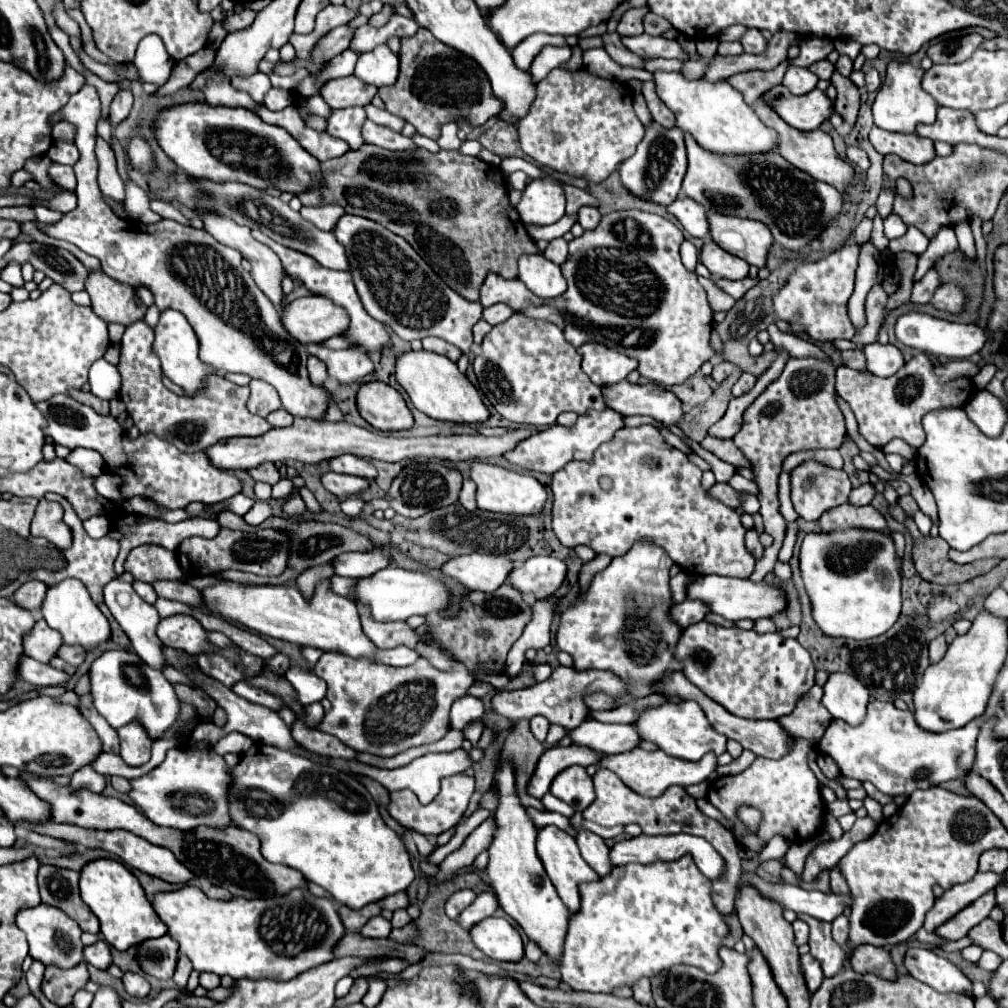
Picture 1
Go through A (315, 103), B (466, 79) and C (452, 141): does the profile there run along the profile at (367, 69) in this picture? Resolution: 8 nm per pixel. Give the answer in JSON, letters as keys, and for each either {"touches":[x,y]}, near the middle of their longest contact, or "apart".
{"A":"apart","B":{"touches":[397,75]},"C":"apart"}

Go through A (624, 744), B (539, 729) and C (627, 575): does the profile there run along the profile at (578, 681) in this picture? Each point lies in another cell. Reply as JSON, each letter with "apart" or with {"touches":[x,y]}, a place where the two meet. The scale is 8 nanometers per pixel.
{"A":{"touches":[577,725]},"B":{"touches":[543,716]},"C":{"touches":[605,669]}}

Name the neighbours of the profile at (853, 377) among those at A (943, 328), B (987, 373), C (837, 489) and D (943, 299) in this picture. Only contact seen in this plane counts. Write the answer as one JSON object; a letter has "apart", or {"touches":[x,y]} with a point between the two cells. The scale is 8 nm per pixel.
{"A":{"touches":[959,359]},"B":{"touches":[972,378]},"C":"apart","D":"apart"}

